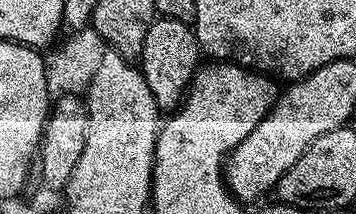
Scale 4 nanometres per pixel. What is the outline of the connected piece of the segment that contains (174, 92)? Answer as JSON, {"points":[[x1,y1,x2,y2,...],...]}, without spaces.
{"points":[[164,17,154,18,147,29,147,41,143,41,139,70,147,81,147,89,151,89,151,97,155,97,162,112,172,113,181,106,181,100,189,90,189,82,202,59,203,52,197,46,196,30,190,24]]}

